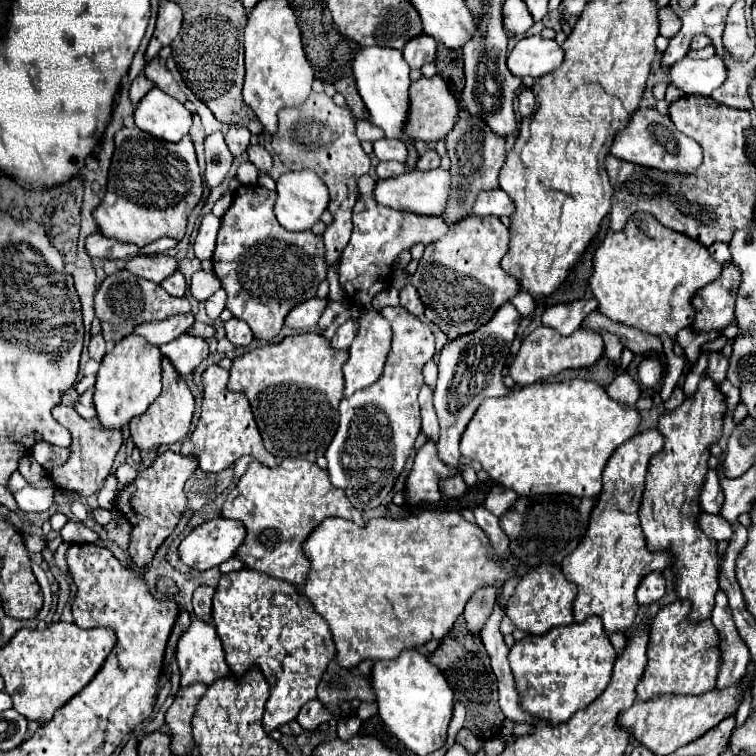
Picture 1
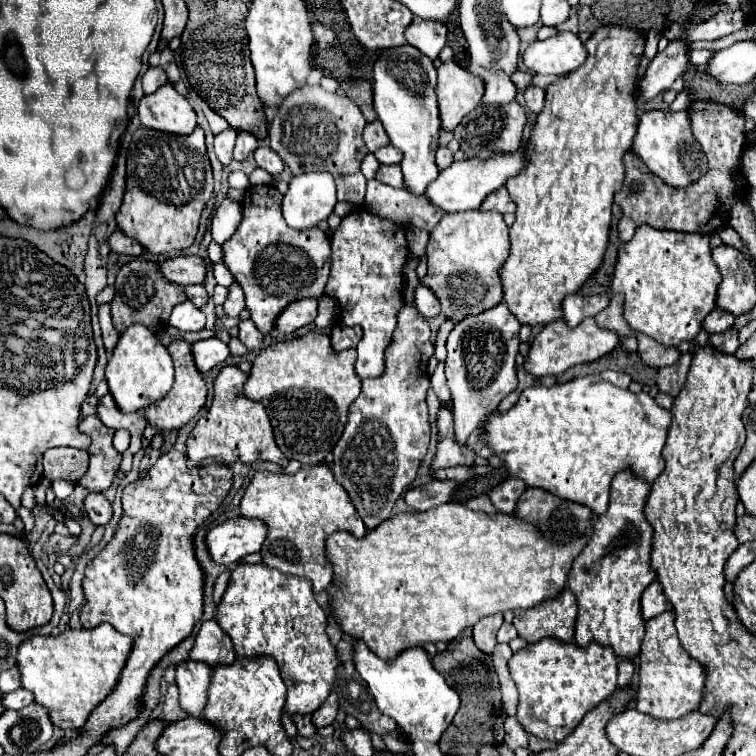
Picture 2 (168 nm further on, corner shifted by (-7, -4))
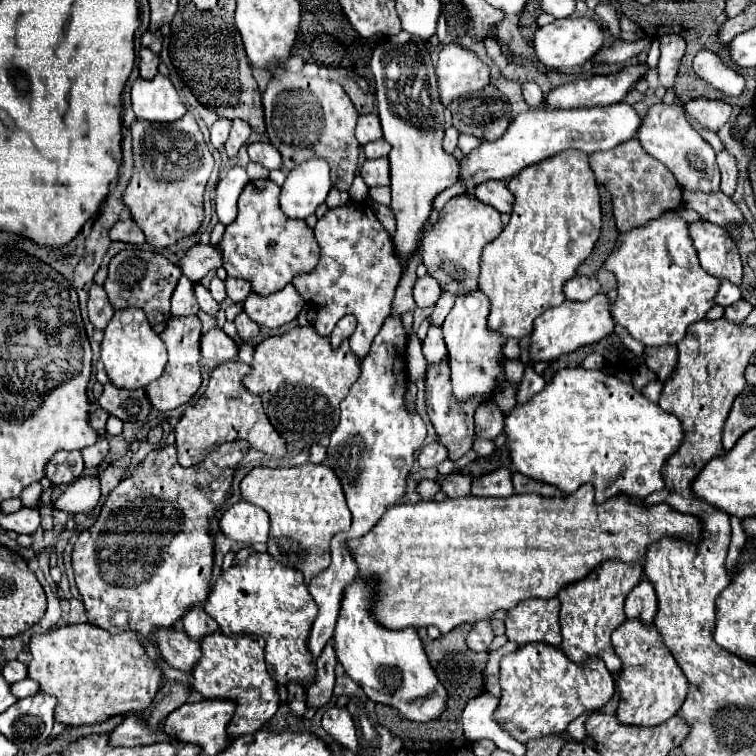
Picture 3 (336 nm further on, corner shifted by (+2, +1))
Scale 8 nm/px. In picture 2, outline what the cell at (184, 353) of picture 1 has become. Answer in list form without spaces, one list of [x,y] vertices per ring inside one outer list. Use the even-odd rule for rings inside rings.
[[[214,336],[214,338],[208,338],[208,340],[194,342],[192,344],[192,356],[194,356],[194,364],[196,364],[198,372],[206,374],[214,366],[222,364],[230,356],[230,350],[220,338]]]

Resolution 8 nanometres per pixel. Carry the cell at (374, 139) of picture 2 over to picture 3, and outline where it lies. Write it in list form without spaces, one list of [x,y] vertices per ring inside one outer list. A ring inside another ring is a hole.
[[[377,111],[359,117],[357,129],[355,129],[355,137],[357,137],[357,141],[359,141],[361,145],[365,145],[365,143],[369,143],[369,141],[377,141],[377,139],[383,137]]]

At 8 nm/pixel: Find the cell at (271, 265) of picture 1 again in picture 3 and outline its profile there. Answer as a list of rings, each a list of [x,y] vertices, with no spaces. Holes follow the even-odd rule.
[[[259,179],[259,181],[247,183],[247,187],[243,189],[243,193],[239,197],[237,219],[231,225],[227,225],[227,229],[219,241],[219,249],[223,251],[223,265],[225,265],[227,275],[247,279],[253,285],[253,291],[259,295],[269,295],[269,293],[283,289],[287,283],[291,283],[291,279],[295,275],[313,271],[313,267],[317,265],[317,259],[319,259],[319,247],[315,243],[313,231],[307,227],[305,221],[285,217],[285,213],[279,207],[279,191],[281,189],[269,179]]]

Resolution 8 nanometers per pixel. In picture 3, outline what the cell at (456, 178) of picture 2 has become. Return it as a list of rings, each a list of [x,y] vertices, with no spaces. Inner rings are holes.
[[[625,101],[605,107],[591,109],[529,109],[511,121],[505,135],[497,141],[485,141],[479,149],[465,155],[461,163],[461,177],[467,181],[467,187],[475,187],[487,179],[507,179],[517,175],[521,169],[539,163],[547,157],[553,157],[567,149],[577,149],[583,153],[613,149],[623,141],[629,141],[637,135],[641,127],[641,115],[637,109]]]

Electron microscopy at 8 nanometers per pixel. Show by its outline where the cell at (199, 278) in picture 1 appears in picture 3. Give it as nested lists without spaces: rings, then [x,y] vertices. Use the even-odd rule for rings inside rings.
[[[213,277],[213,279],[211,279],[209,291],[211,291],[211,295],[213,295],[213,299],[215,299],[217,303],[221,303],[221,301],[225,299],[225,283],[223,283],[219,277]]]

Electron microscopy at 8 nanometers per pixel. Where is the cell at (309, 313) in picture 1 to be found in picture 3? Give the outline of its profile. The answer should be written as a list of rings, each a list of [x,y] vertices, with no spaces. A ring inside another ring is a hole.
[[[285,285],[281,291],[275,291],[273,295],[265,295],[265,297],[251,293],[245,301],[247,315],[255,323],[269,329],[277,329],[293,321],[299,315],[301,307],[303,307],[303,299],[293,285]]]

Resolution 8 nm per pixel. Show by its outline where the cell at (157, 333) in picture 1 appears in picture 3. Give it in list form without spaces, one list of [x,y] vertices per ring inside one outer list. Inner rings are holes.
[[[181,275],[171,297],[171,313],[173,315],[197,315],[197,311],[199,307],[193,295],[193,281]]]

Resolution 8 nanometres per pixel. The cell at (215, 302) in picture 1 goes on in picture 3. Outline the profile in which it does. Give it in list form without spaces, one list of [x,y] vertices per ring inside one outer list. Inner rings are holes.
[[[227,277],[227,297],[235,303],[243,303],[247,299],[247,295],[253,291],[251,283],[245,281],[245,279],[233,279],[233,277]]]

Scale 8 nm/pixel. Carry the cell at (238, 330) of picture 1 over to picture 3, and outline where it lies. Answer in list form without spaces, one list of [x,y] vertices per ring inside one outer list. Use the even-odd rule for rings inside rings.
[[[245,311],[237,315],[235,325],[237,325],[239,337],[241,337],[243,341],[249,341],[249,339],[253,339],[253,337],[259,335],[259,325],[253,323],[253,319],[249,319],[249,315],[245,315]]]

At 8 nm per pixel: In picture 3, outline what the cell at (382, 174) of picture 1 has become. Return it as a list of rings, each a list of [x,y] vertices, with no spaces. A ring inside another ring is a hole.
[[[381,157],[377,161],[365,159],[359,171],[369,187],[371,185],[389,185],[389,159],[387,157]]]

